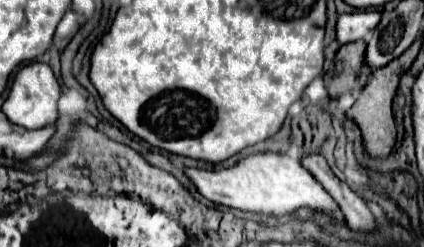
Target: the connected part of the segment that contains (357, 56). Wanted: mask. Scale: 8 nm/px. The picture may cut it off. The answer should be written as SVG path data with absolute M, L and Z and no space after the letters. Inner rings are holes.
M356 41L356 43L340 47L336 55L336 61L340 61L340 65L334 69L334 75L328 75L330 97L340 97L348 89L362 87L360 71L362 67L366 67L364 53L366 53L364 41Z

